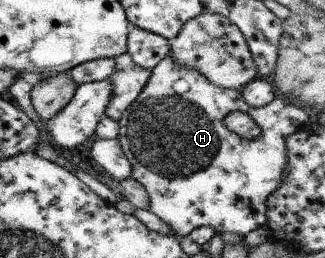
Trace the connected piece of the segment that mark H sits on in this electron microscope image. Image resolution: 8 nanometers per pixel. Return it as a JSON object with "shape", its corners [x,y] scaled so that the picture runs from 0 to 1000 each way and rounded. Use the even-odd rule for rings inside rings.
{"shape":[[[520,202],[462,271],[458,302],[449,329],[434,345],[422,380],[372,438],[360,508],[360,550],[369,558],[372,581],[385,612],[397,624],[403,647],[400,686],[415,694],[449,744],[455,787],[446,814],[471,826],[495,860],[505,860],[529,899],[551,922],[582,907],[609,876],[640,876],[662,903],[717,899],[754,915],[778,891],[806,888],[818,857],[812,822],[818,810],[818,767],[858,721],[868,698],[868,671],[880,643],[880,535],[911,504],[920,504],[935,481],[951,473],[948,442],[920,411],[895,403],[871,372],[849,368],[846,380],[809,415],[772,419],[738,368],[738,345],[695,345],[662,333],[643,318],[637,302],[606,279],[597,264],[551,260],[529,229],[529,202]],[[717,430],[735,430],[763,442],[772,465],[797,492],[800,516],[778,543],[742,535],[723,516],[705,512],[702,496],[686,481],[686,453]]]}

